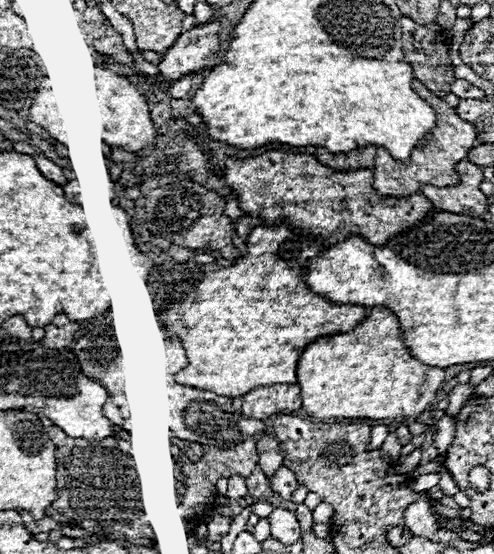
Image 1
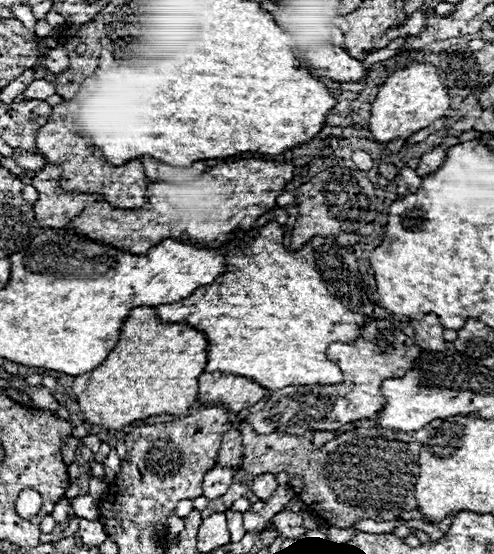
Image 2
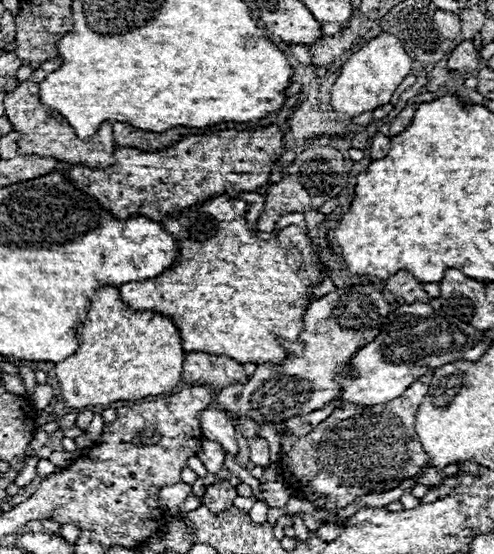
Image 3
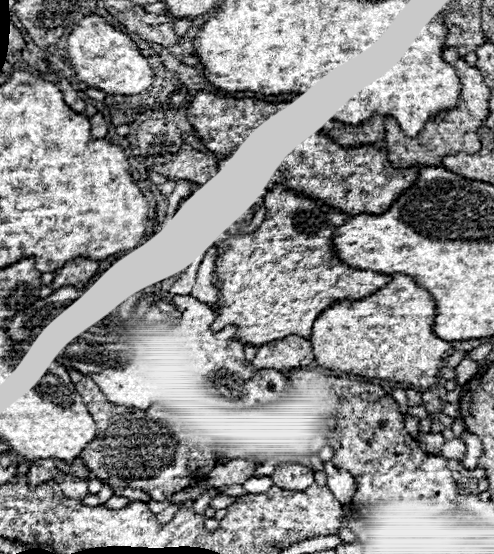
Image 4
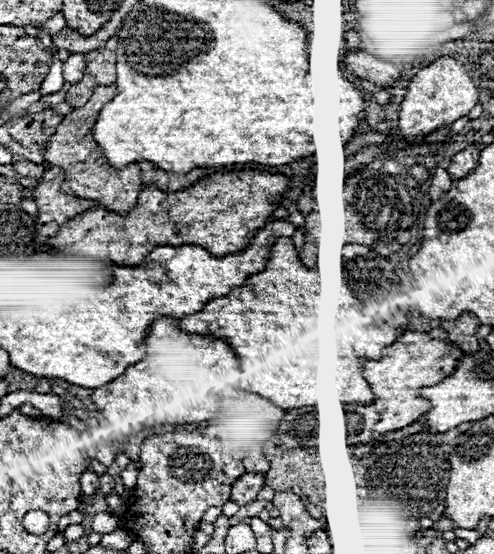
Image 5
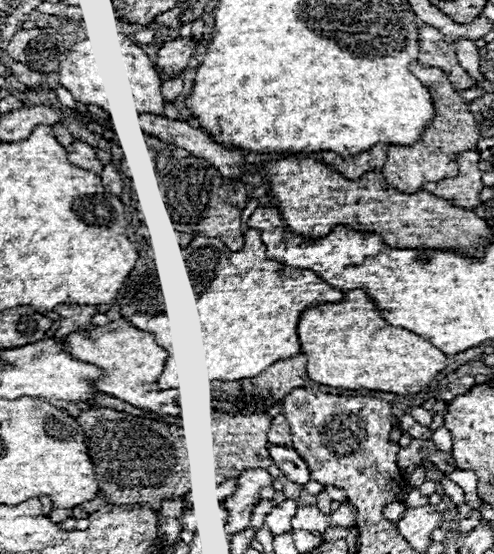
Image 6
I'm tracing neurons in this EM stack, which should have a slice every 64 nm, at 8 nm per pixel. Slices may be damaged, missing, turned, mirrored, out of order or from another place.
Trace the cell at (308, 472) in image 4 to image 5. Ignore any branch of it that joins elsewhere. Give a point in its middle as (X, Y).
(239, 539)

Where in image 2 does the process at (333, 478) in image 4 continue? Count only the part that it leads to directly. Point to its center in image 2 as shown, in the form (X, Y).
(173, 525)

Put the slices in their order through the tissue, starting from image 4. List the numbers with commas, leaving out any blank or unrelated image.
4, 3, 1, 2, 5, 6

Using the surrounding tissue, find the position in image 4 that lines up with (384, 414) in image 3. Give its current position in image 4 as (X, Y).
(122, 413)

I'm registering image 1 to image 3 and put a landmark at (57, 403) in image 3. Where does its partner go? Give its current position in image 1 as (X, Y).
(436, 408)

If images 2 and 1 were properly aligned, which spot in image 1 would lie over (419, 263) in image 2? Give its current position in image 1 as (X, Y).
(68, 270)

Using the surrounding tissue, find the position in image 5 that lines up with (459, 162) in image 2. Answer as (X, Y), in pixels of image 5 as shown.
(490, 157)

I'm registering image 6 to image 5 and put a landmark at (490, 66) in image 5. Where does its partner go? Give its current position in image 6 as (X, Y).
(46, 50)

